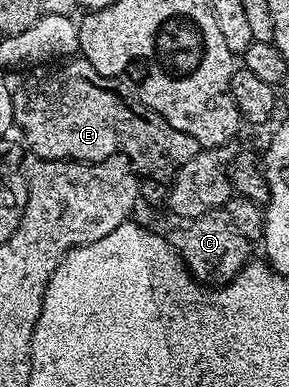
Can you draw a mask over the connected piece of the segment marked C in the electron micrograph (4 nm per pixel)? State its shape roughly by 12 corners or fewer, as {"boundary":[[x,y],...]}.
{"boundary":[[227,212],[174,229],[170,243],[199,283],[228,284],[250,241]]}

